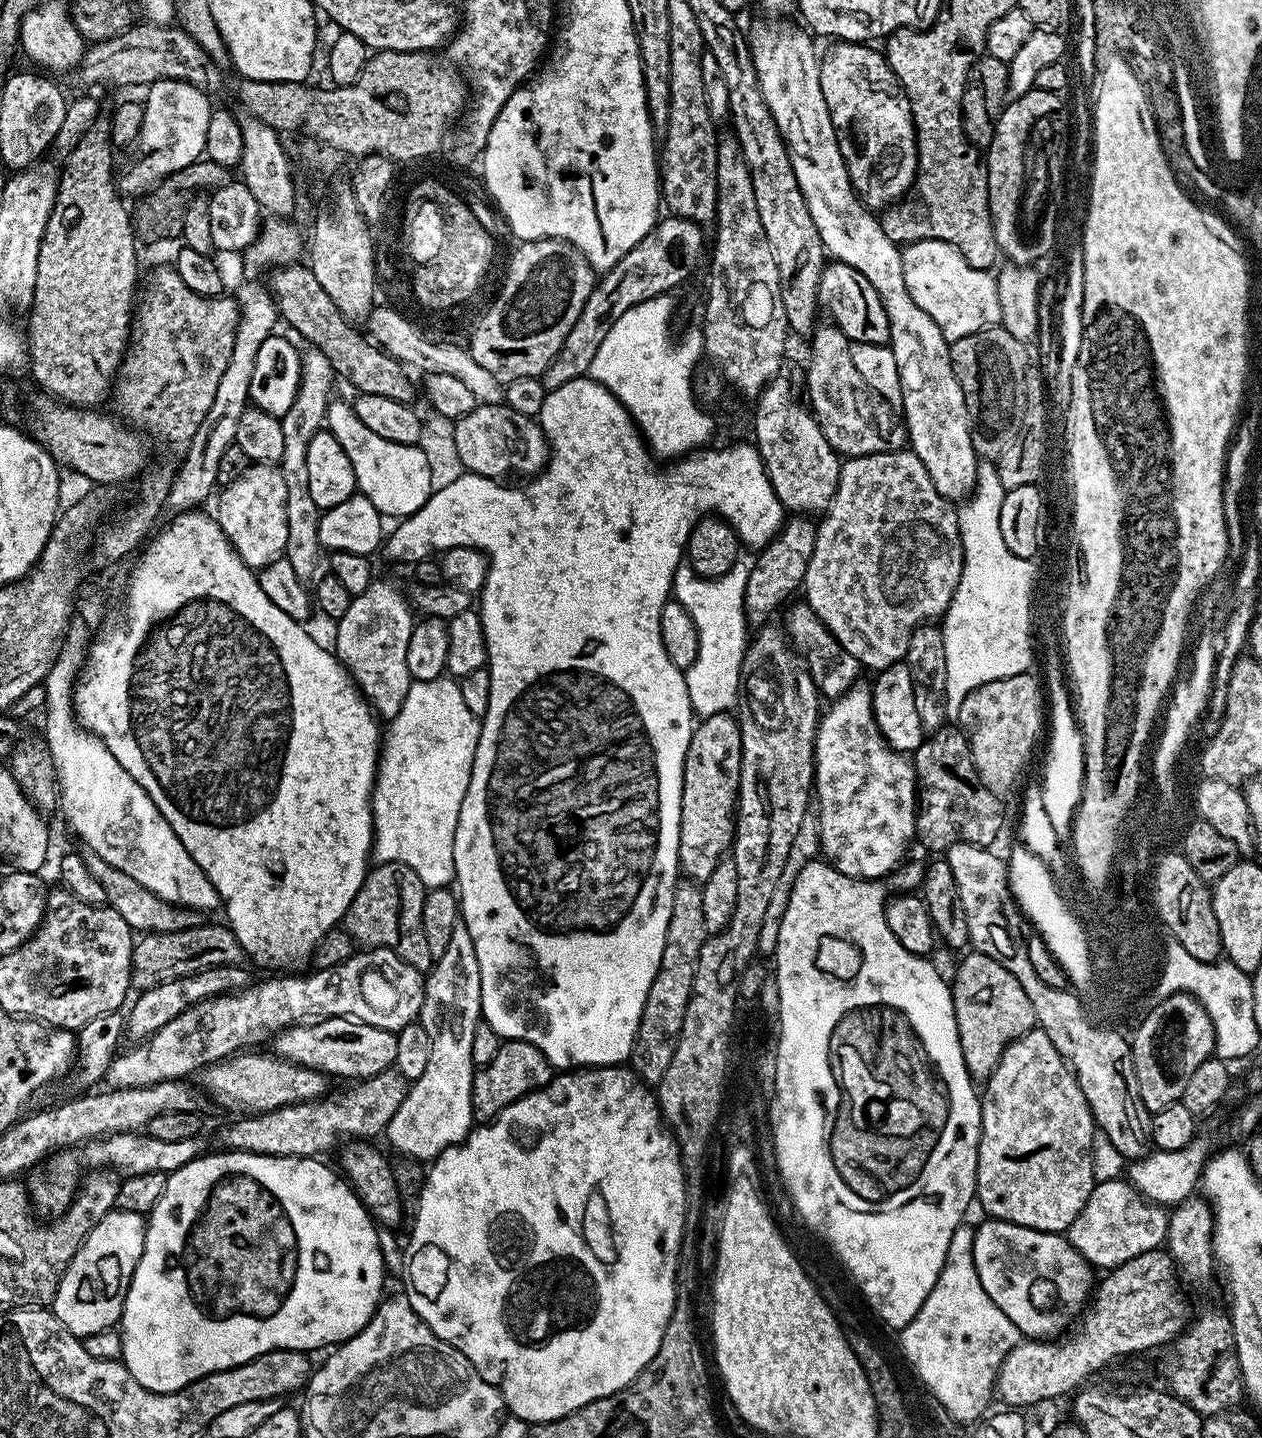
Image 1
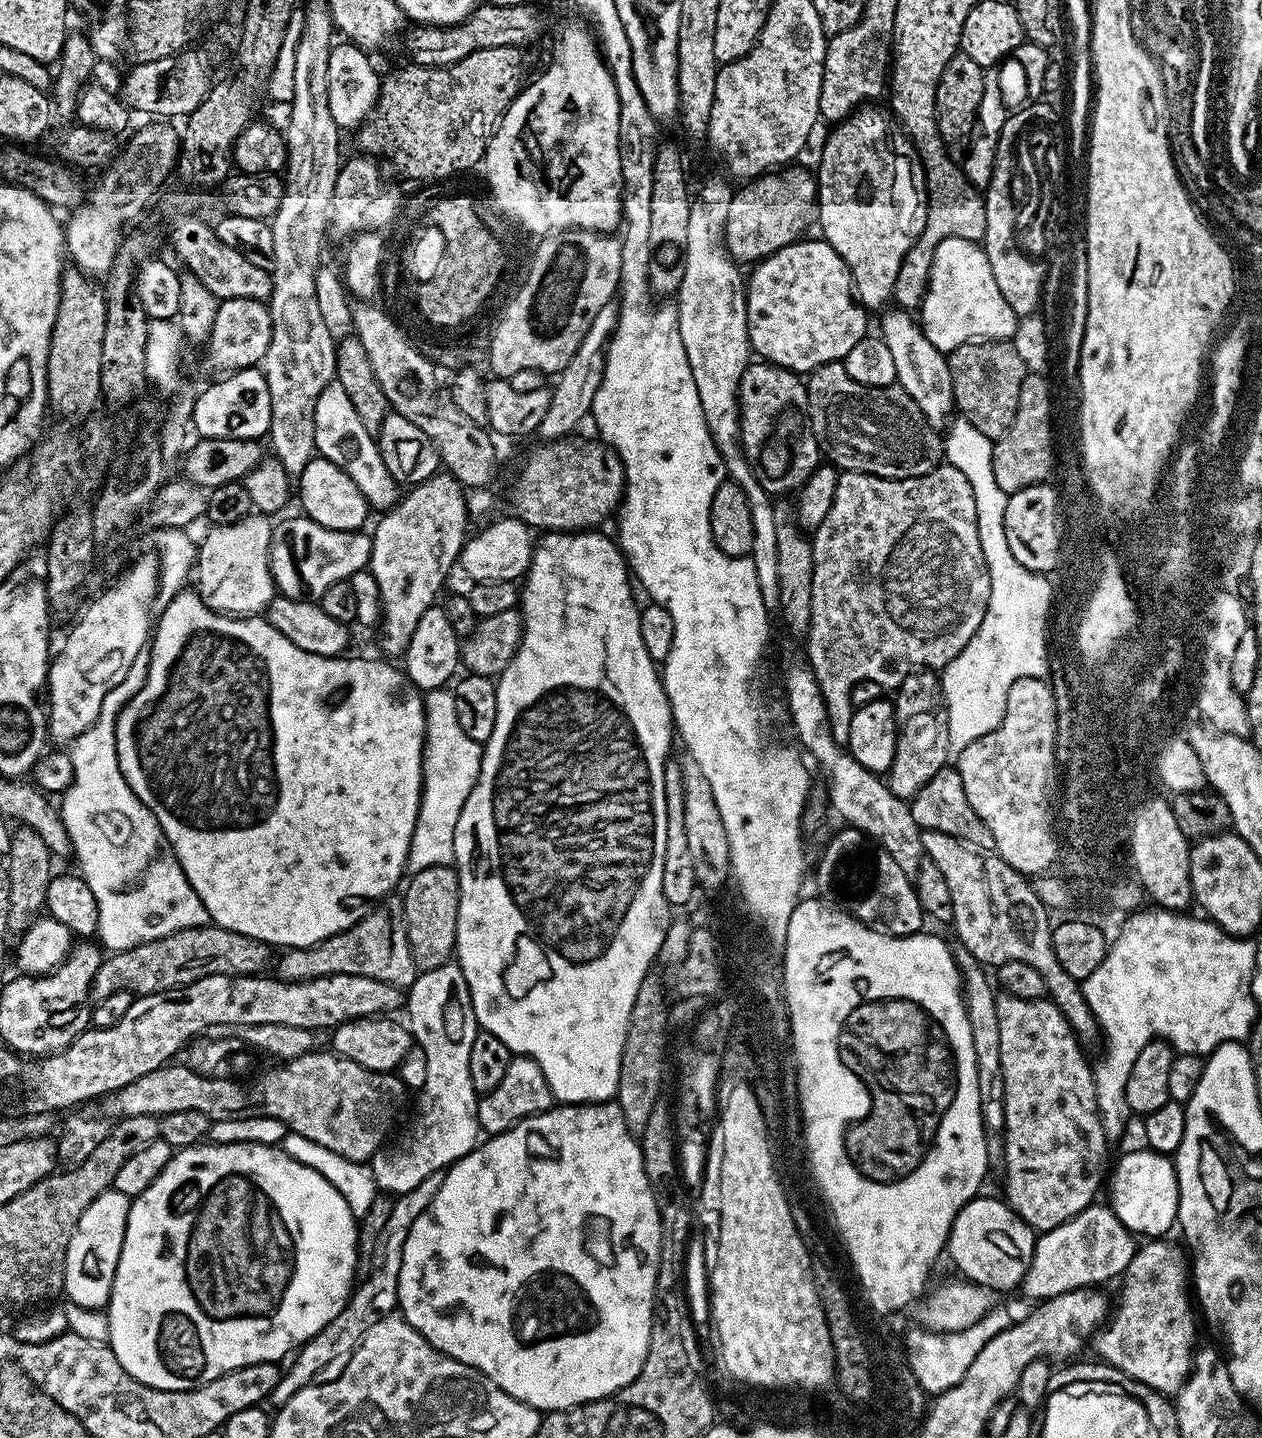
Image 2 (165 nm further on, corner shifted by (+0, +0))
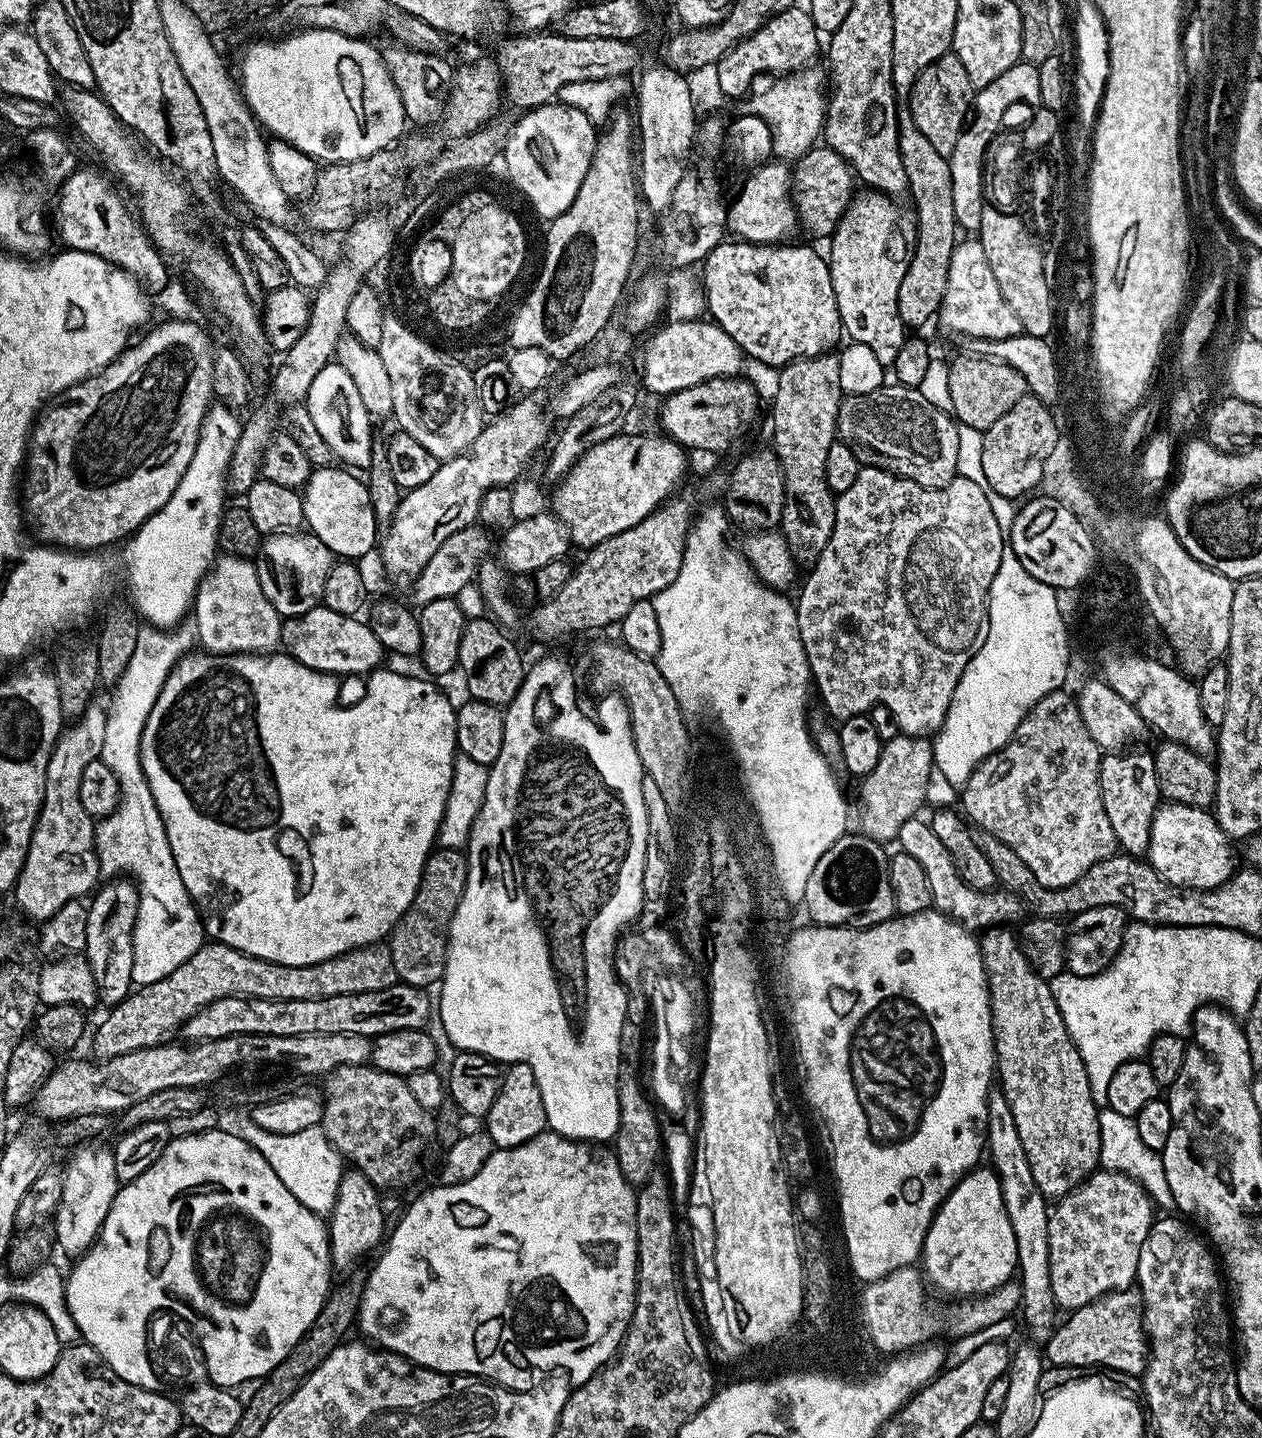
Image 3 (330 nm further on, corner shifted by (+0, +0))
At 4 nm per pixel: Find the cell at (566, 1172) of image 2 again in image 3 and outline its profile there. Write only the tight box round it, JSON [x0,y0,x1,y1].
[358,1130,636,1392]

